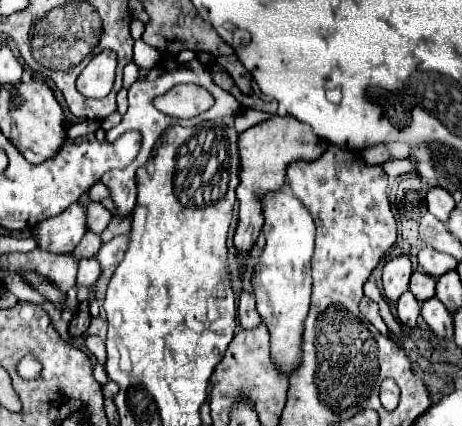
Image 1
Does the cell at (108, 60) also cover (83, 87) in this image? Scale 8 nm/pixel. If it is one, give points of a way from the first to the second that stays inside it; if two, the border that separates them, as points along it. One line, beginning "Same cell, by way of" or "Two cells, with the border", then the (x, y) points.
Same cell, by way of (92, 71)

